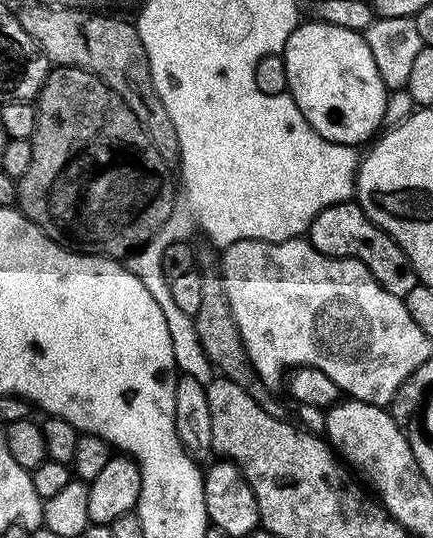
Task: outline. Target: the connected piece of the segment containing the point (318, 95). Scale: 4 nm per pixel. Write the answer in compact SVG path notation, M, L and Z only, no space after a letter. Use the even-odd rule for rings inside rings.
M322 22L298 23L285 44L283 57L288 95L323 138L336 144L361 146L385 124L387 89L360 31Z

